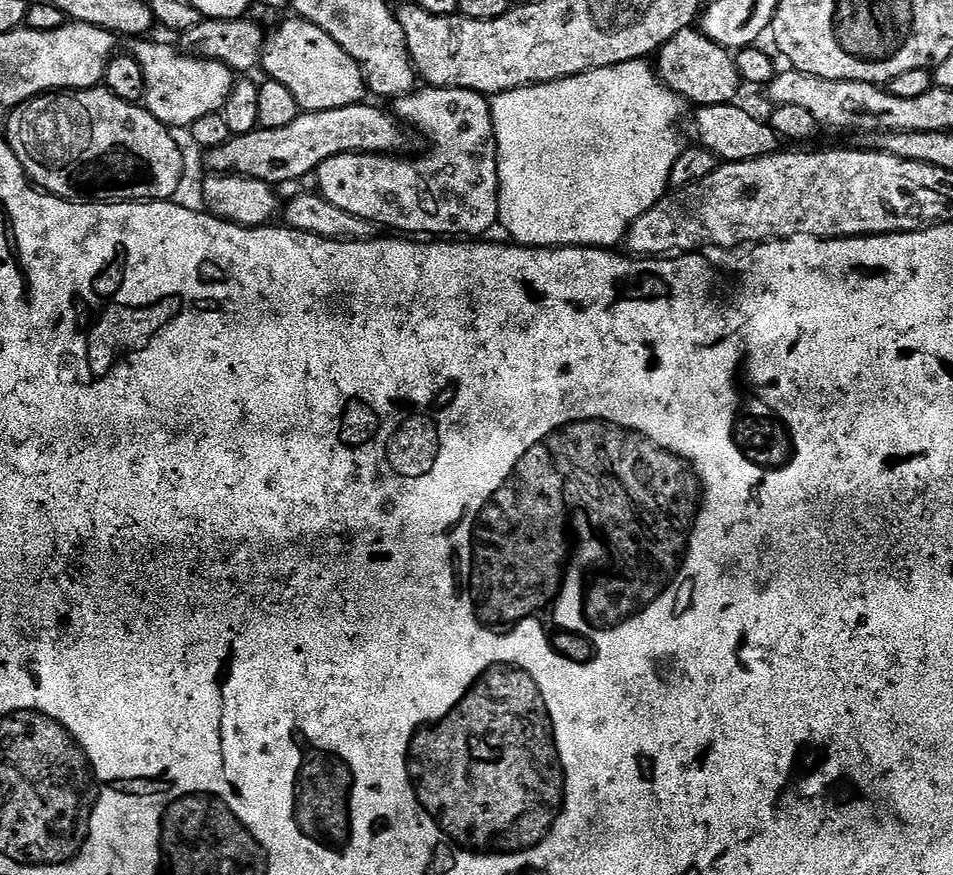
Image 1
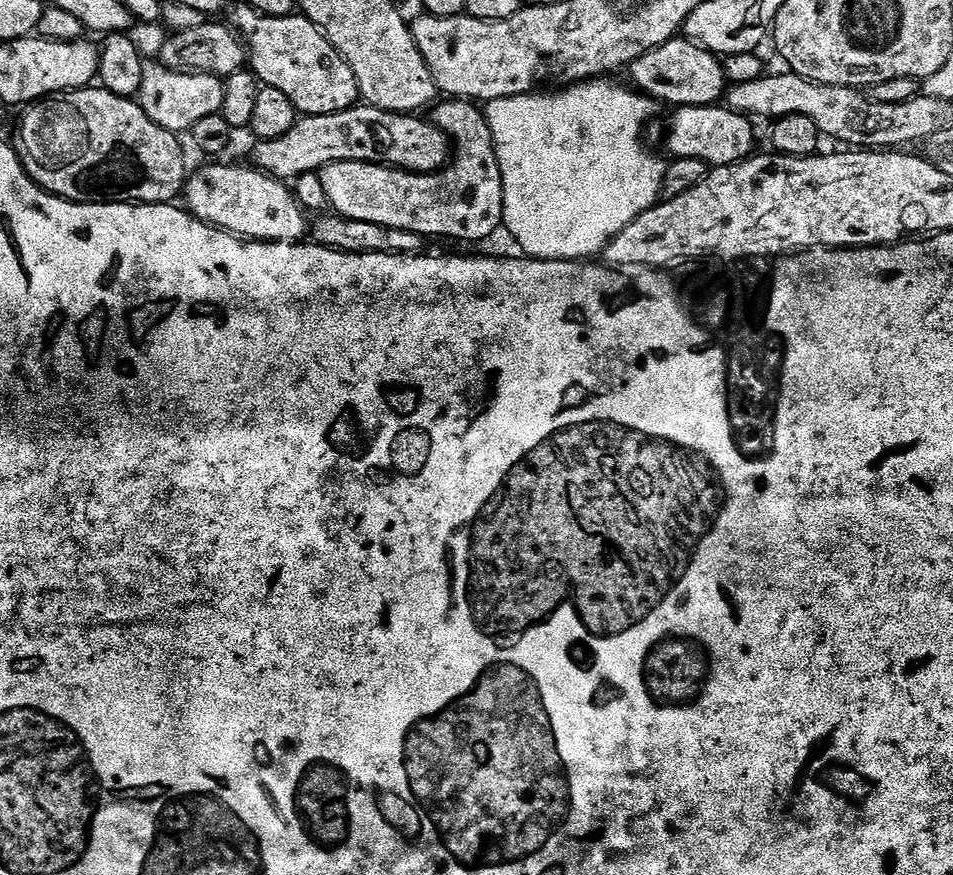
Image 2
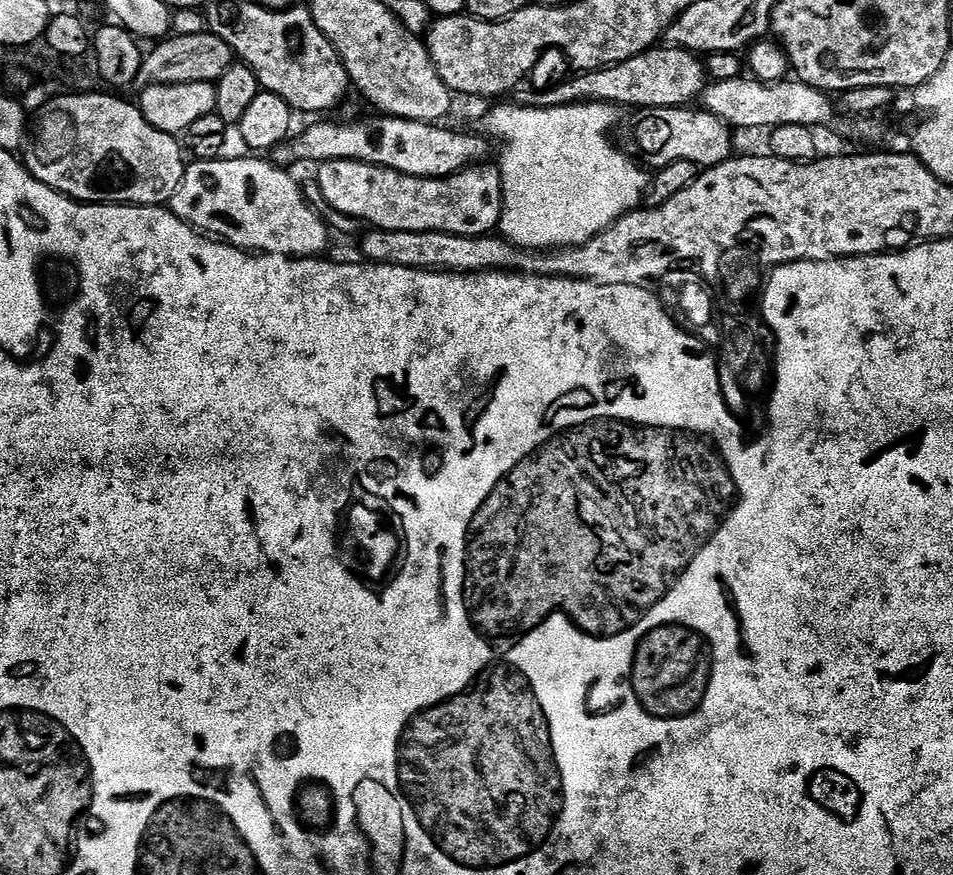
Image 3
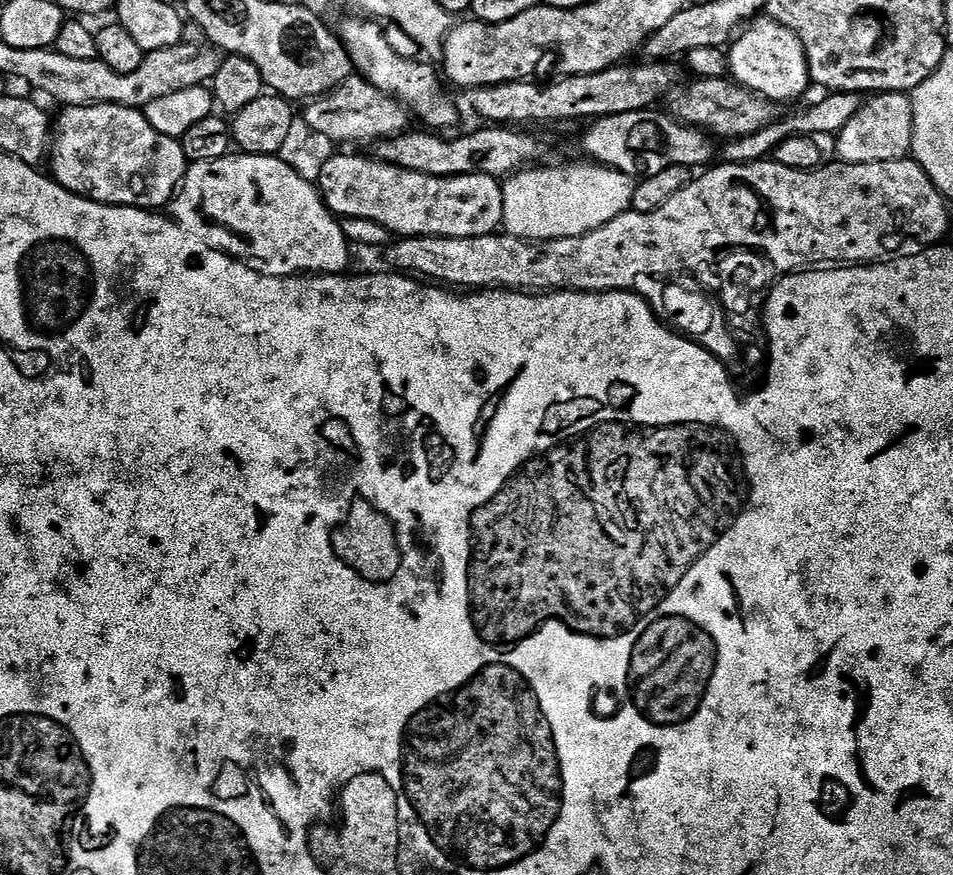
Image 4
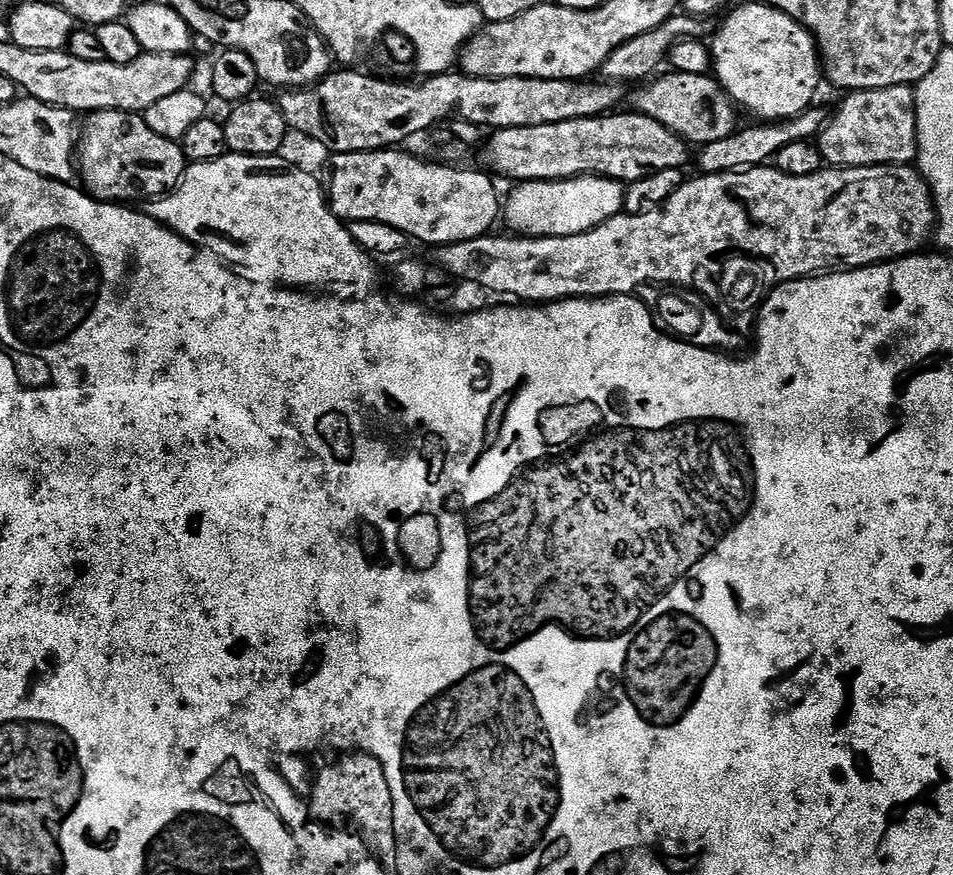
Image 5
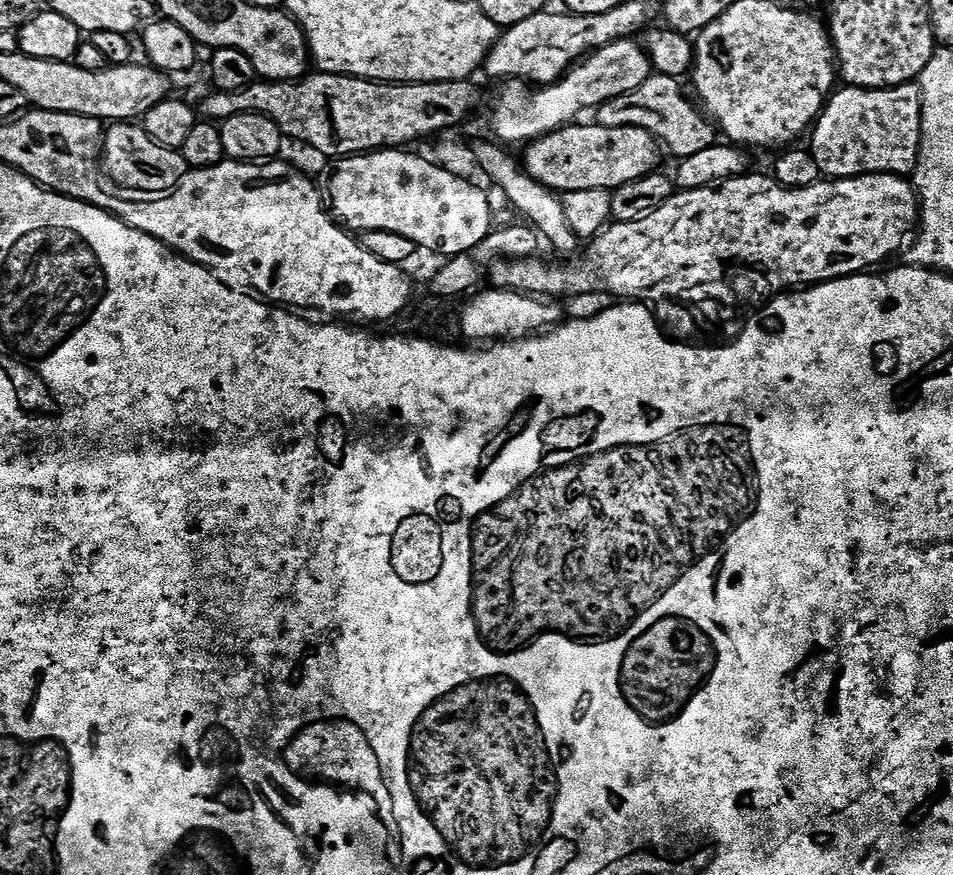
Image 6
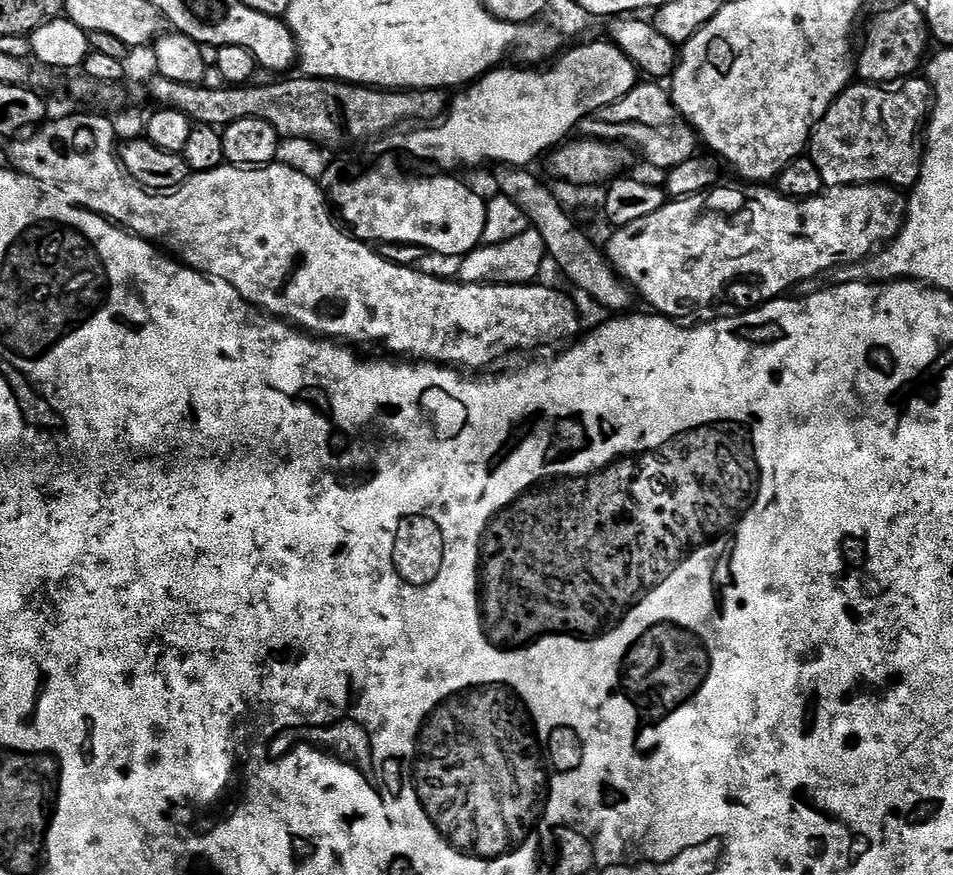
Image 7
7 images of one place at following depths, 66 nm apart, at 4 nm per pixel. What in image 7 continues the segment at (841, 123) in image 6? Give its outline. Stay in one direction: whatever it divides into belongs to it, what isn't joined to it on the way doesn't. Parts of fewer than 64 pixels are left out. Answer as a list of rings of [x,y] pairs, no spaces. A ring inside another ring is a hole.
[[[917,78],[905,79],[899,86],[881,86],[867,82],[856,82],[832,103],[830,110],[820,119],[819,124],[817,124],[815,130],[813,130],[810,141],[810,155],[814,166],[818,166],[818,170],[822,174],[822,182],[824,183],[825,189],[845,188],[851,184],[886,184],[897,190],[911,190],[911,188],[916,185],[920,177],[920,164],[924,161],[926,125],[930,119],[930,109],[934,103],[932,85],[928,83],[927,79],[916,79]]]

